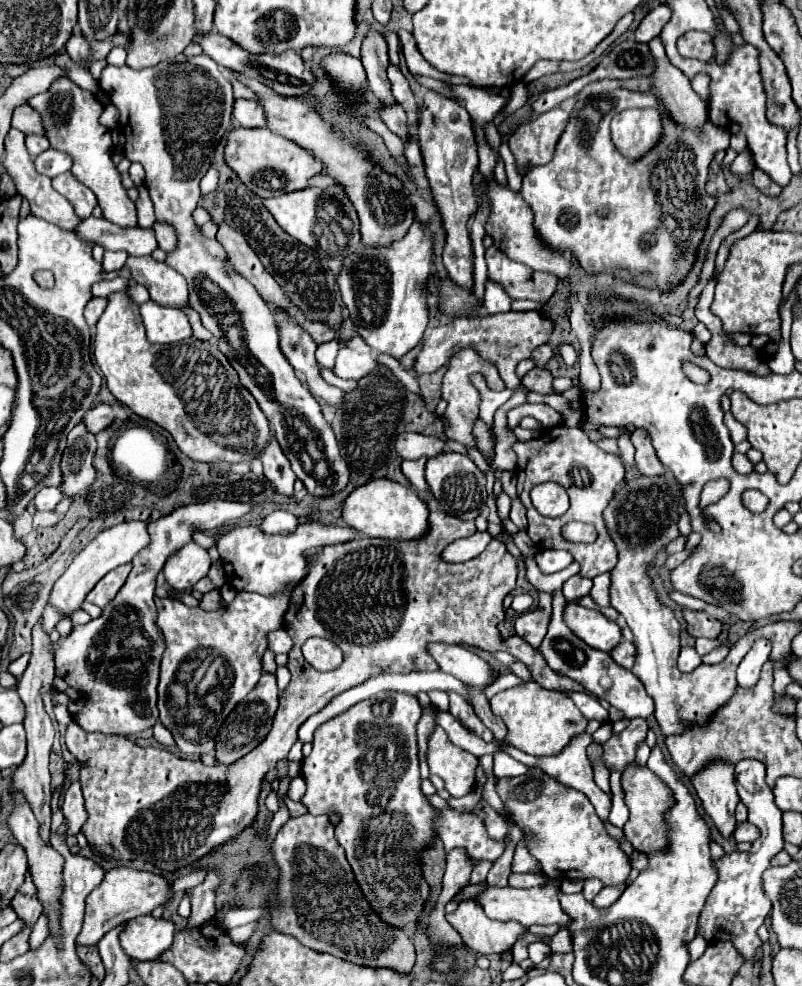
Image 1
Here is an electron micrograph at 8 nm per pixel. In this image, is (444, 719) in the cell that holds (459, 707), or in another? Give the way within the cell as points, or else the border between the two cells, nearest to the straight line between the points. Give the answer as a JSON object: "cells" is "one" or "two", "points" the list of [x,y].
{"cells":"two","points":[[448,711],[470,732],[477,734],[487,742],[495,741]]}

